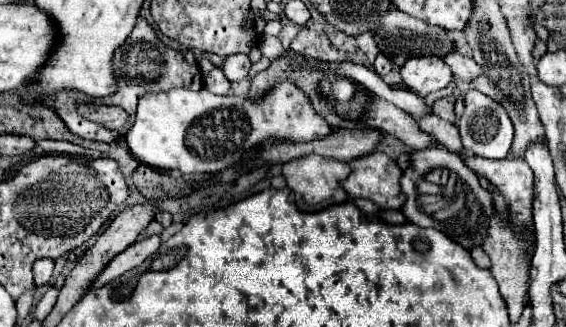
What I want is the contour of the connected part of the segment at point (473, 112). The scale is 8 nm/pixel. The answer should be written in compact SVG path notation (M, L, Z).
M468 90L464 96L464 104L466 104L466 110L458 120L458 130L460 130L464 150L492 160L506 158L514 138L514 126L506 114L506 108L500 102L492 100L490 96L482 94L480 90Z

